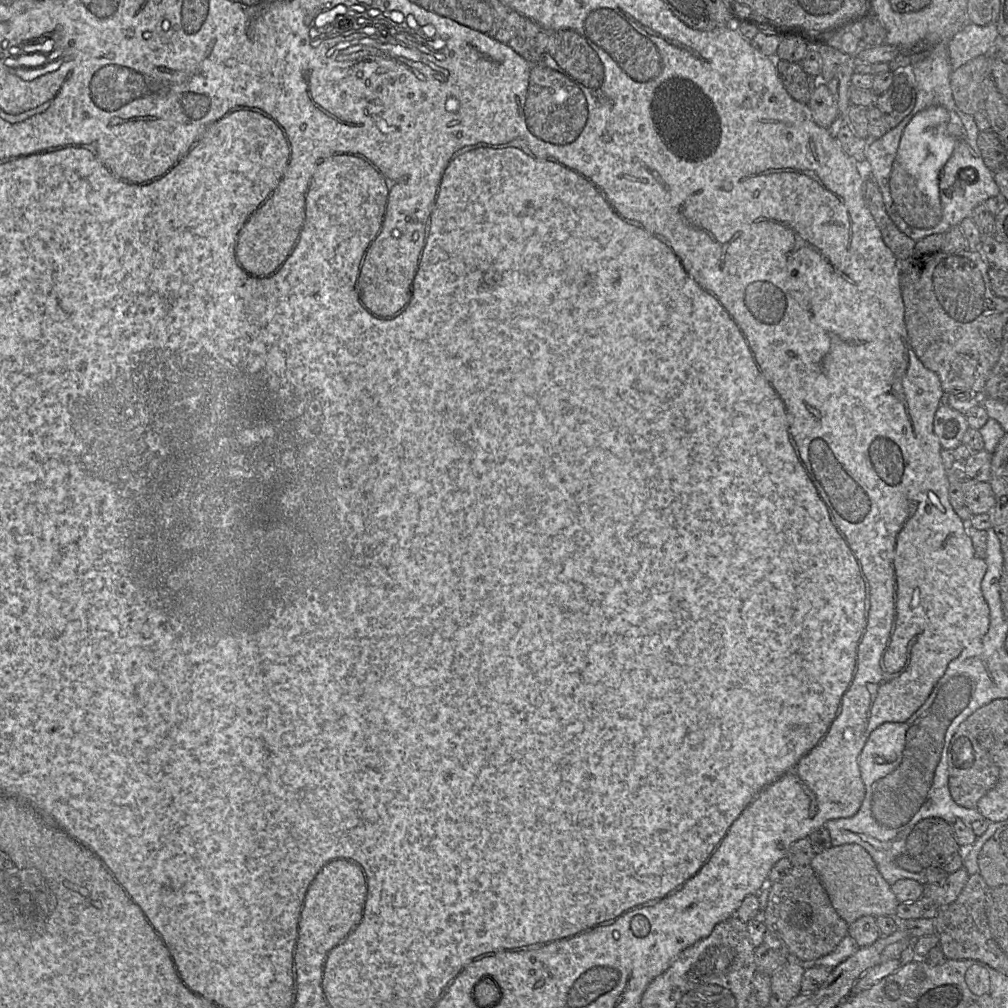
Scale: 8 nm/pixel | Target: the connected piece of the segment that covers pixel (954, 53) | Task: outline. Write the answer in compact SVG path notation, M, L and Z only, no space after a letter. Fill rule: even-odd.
M968 23L948 43L949 59L953 70L975 57L995 52L999 40L997 23L983 26Z

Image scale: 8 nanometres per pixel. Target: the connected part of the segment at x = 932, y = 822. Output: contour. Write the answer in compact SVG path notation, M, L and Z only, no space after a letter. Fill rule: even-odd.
M929 817L919 821L912 829L906 840L907 854L913 857L924 869L932 866L944 867L955 855L959 854L958 844L953 824L940 817Z

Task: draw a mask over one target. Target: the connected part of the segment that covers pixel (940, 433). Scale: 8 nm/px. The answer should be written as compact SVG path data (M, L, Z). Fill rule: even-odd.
M946 403L939 405L934 415L933 429L942 448L955 449L958 447L968 428L964 414Z

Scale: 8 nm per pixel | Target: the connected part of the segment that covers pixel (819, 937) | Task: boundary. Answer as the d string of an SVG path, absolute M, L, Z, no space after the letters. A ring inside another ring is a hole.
M810 865L793 866L789 875L768 883L764 909L767 930L781 939L789 953L801 960L816 960L830 954L848 935L848 925L836 912L819 878Z

